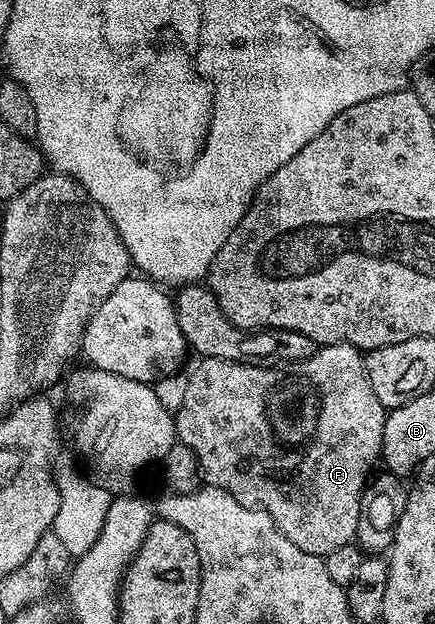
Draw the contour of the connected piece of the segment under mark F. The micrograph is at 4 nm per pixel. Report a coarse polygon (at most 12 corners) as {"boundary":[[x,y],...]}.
{"boundary":[[319,346],[309,443],[263,414],[277,366],[204,358],[173,417],[201,478],[296,549],[355,542],[388,408]]}

